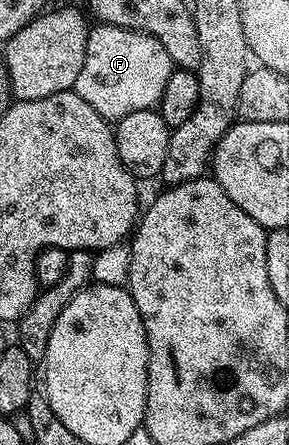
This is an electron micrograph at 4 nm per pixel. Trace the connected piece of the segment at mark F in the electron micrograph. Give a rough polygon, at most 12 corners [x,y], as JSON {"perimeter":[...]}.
{"perimeter":[[99,23],[73,91],[118,123],[158,106],[172,68],[147,33]]}

